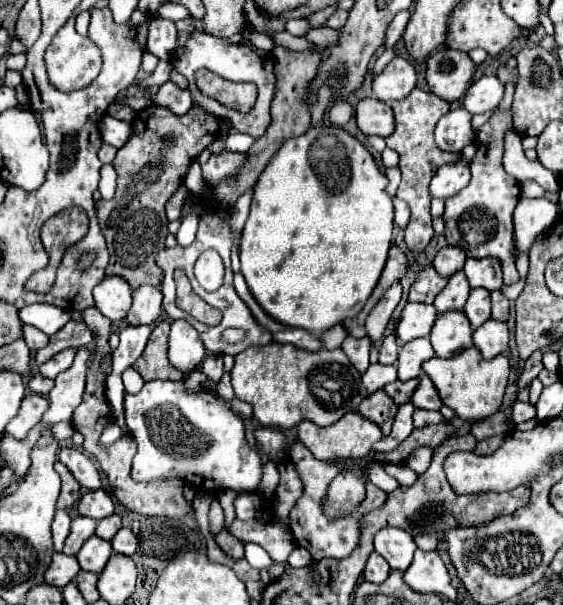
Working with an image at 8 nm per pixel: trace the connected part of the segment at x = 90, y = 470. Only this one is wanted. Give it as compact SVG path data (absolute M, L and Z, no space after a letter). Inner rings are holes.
M61 448L59 454L57 454L57 458L71 470L71 474L75 476L75 480L81 486L85 486L89 490L101 488L99 472L93 466L91 458L83 450L77 450L77 448Z

